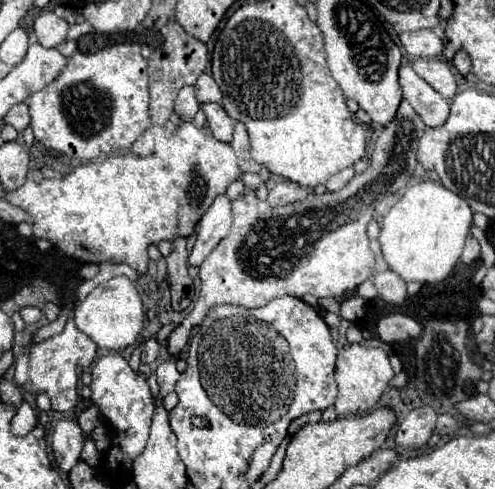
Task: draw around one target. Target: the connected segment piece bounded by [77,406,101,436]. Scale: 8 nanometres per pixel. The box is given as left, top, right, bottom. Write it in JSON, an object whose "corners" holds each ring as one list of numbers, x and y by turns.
{"corners":[[93,406,93,408,89,408,89,410,85,410,81,416,79,416,79,426,81,426,81,430,83,430,83,434,85,436,89,436,91,434,91,430,101,422,101,416,99,416,99,410]]}

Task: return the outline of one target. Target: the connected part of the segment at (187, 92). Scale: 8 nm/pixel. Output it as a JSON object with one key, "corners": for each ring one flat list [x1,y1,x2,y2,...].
{"corners":[[183,86,177,100,175,100,175,114,185,120,185,122,191,122,193,116,197,114,199,110,199,102,195,98,195,92,193,92,193,86]]}

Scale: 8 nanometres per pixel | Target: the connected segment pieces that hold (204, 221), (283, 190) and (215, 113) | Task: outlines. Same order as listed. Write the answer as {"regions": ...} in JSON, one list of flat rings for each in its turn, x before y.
{"regions":[[[221,194,213,200,209,210,201,216,197,224,197,242,189,254,189,266,201,266,209,252,227,236,231,222,231,200,225,194]],[[279,182,273,190,269,190,269,196,267,196,267,204,269,206,285,206,285,204,291,204,291,202,297,202,297,200,303,200,309,196,309,190,295,184,295,182]],[[205,102,201,106,201,110,205,112,207,116,207,122,209,122,209,128,213,132,213,136,217,140,223,140,223,142,231,142,231,132,233,132,233,118,223,110,221,104,215,104,215,102]]]}

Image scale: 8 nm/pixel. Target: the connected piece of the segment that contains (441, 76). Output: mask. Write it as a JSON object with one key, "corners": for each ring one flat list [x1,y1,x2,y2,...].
{"corners":[[401,38,400,46,403,53,400,68,401,66,405,66,405,64,409,64,439,94,443,94,445,98,453,98,453,94,457,90,457,82,455,82,455,76,453,76,453,72,451,72,451,68,449,68,447,62,443,62,439,58,413,58,413,56,409,56,409,52,401,44]]}

